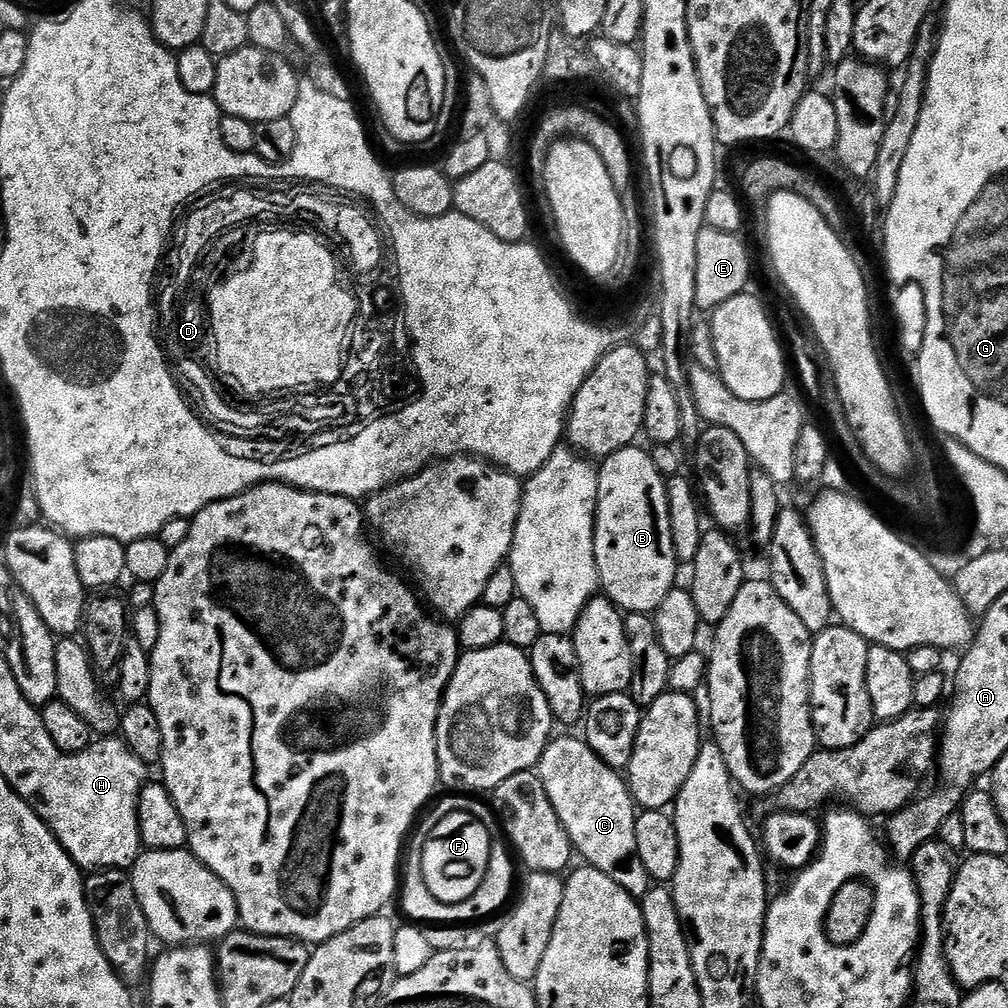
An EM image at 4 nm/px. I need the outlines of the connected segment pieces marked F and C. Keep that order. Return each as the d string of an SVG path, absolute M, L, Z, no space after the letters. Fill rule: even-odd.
M448 812L433 826L432 837L423 841L428 847L428 852L424 852L424 873L440 901L462 902L484 884L488 840L492 836L490 828L472 812Z
M579 735L559 736L549 740L538 765L538 775L573 849L579 855L581 852L588 856L587 863L614 878L622 890L643 898L654 881L646 866L642 866L642 858L638 858L638 805L632 799L625 777L602 762L587 740Z

